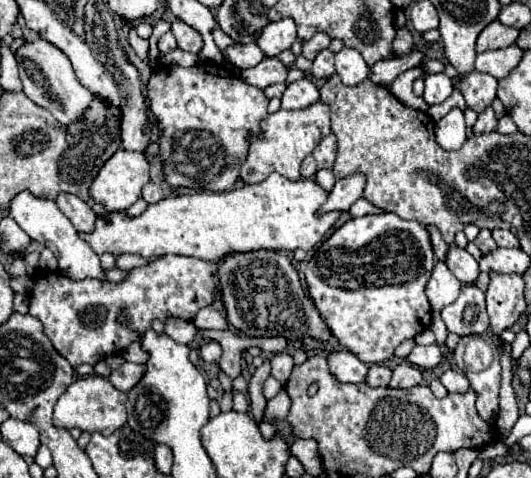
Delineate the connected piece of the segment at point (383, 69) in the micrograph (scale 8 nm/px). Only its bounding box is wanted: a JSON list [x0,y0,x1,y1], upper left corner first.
[369,51,423,87]

